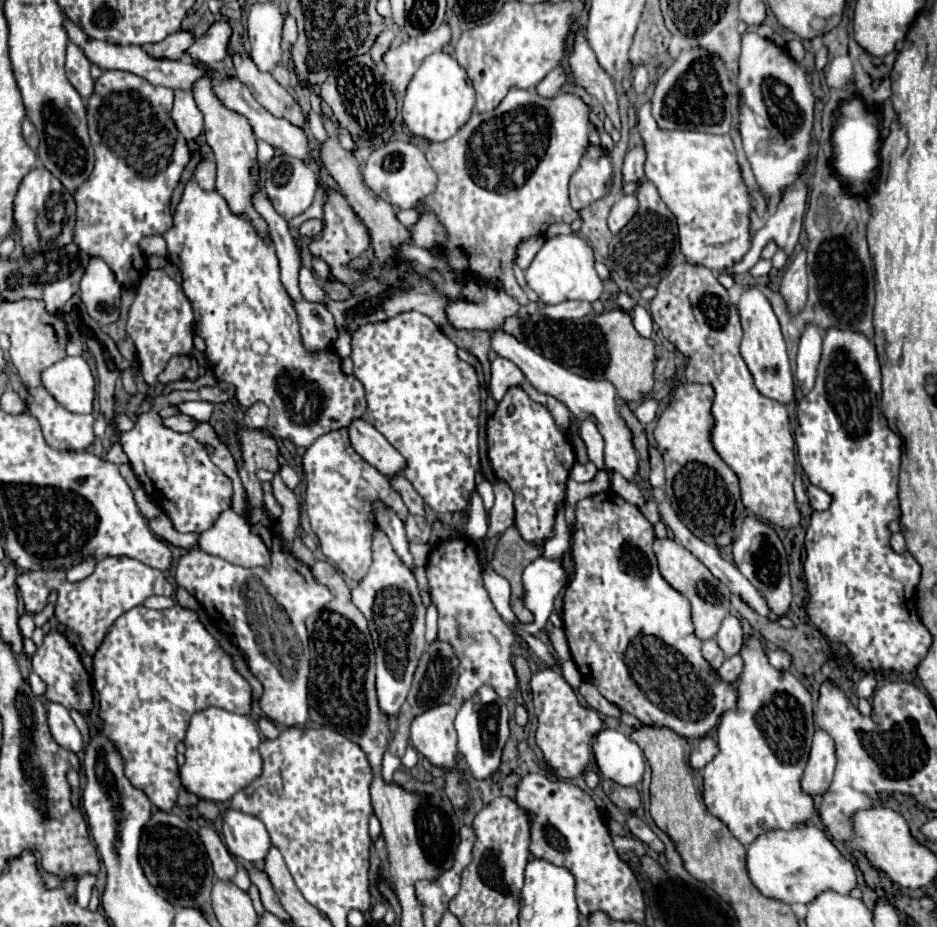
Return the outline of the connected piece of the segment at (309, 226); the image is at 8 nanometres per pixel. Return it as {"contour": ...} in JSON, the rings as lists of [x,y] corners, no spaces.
{"contour":[[[307,220],[307,222],[301,224],[299,234],[301,234],[301,236],[317,236],[321,230],[323,230],[321,220]]]}

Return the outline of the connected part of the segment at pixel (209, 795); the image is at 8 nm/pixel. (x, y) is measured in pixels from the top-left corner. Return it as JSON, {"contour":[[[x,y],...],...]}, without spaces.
{"contour":[[[207,708],[205,712],[197,712],[197,714],[193,714],[193,718],[189,722],[183,744],[185,744],[185,764],[179,770],[181,784],[199,798],[213,800],[213,802],[227,802],[233,798],[235,792],[243,790],[251,780],[255,780],[261,774],[263,766],[261,766],[261,756],[257,750],[259,732],[247,716],[233,714],[223,708]]]}

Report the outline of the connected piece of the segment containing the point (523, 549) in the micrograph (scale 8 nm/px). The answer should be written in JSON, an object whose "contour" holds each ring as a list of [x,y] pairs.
{"contour":[[[515,526],[507,528],[503,536],[497,542],[491,568],[501,574],[503,578],[509,580],[511,584],[511,610],[515,612],[517,620],[521,624],[529,624],[533,620],[531,612],[523,604],[523,584],[521,584],[521,574],[523,570],[543,554],[543,546],[531,546],[527,544]]]}

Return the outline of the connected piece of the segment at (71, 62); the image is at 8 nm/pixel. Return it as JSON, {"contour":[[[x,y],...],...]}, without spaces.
{"contour":[[[69,42],[67,44],[67,60],[65,60],[65,70],[67,70],[67,78],[73,84],[73,88],[81,94],[81,98],[91,96],[91,88],[93,88],[93,78],[89,74],[89,66],[91,62],[87,60],[87,56],[83,54],[83,50]]]}

